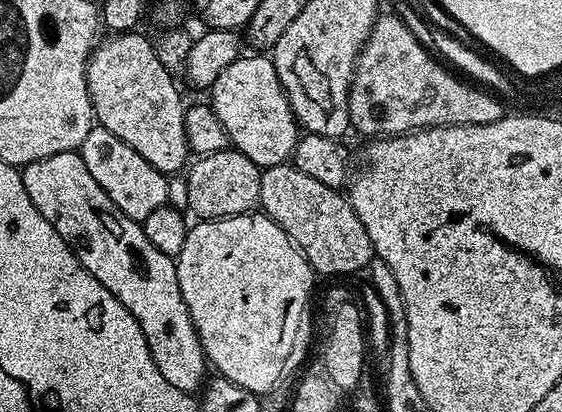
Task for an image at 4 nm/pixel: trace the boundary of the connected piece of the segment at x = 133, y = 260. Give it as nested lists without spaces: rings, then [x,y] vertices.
[[[78,152],[49,155],[45,159],[37,159],[33,163],[22,166],[25,191],[29,191],[29,199],[33,199],[33,207],[53,223],[57,235],[65,239],[65,243],[75,252],[80,265],[108,289],[117,300],[124,305],[137,319],[141,331],[145,335],[145,343],[149,343],[149,351],[153,355],[153,363],[157,363],[157,371],[161,371],[168,383],[173,383],[181,391],[194,394],[204,384],[209,373],[209,362],[203,354],[201,339],[193,327],[193,319],[189,315],[189,307],[185,307],[185,299],[181,299],[181,283],[177,283],[177,267],[175,258],[157,251],[149,238],[145,236],[142,224],[129,215],[122,213],[101,191],[97,179],[89,175],[89,167],[85,167],[82,156]]]

